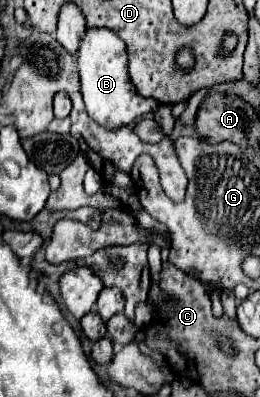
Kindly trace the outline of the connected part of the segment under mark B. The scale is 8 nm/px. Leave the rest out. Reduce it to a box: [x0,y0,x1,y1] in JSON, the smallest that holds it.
[77,28,159,130]

